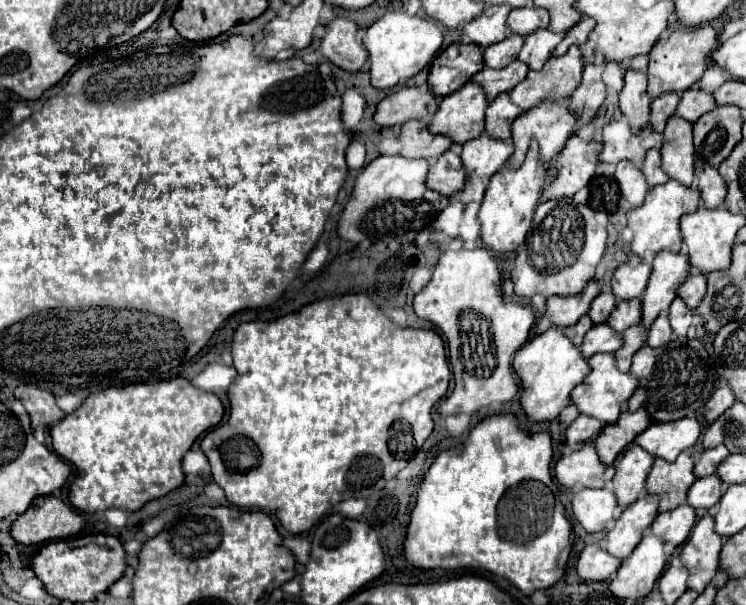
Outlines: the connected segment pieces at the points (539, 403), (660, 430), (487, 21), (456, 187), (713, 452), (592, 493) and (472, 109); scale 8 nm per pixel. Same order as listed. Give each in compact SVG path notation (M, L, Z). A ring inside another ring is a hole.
M550 326L544 334L536 336L534 340L526 342L514 356L514 370L518 372L522 380L522 398L520 404L530 420L542 422L542 420L554 420L568 404L570 404L570 392L576 384L584 380L584 376L590 374L588 358L582 356L580 348L576 348L570 338L564 334L562 328Z
M680 418L674 422L654 422L636 438L636 442L646 452L672 462L678 458L682 450L698 442L700 432L702 432L702 424L696 418Z
M500 4L500 6L486 6L484 12L474 18L472 22L464 24L462 34L466 42L474 42L482 48L490 46L492 42L500 42L504 40L510 30L506 26L506 18L510 14L510 6L508 4Z
M452 150L444 152L438 162L432 166L428 174L428 186L442 196L452 196L454 192L460 192L466 182L466 170L460 160L460 156Z
M716 446L716 448L710 448L710 450L704 450L700 460L696 462L696 476L702 478L702 476L710 476L716 472L716 468L720 466L720 462L728 456L730 452L726 450L726 446Z
M582 488L572 498L572 512L586 532L606 530L614 522L616 510L618 500L610 488Z
M470 80L466 86L440 100L430 126L440 134L448 134L454 142L464 144L486 130L486 108L488 98L484 88Z

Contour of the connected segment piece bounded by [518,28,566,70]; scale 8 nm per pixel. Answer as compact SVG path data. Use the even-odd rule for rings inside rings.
M540 28L526 36L526 42L518 54L518 58L524 58L532 70L540 70L544 62L552 56L552 50L562 42L566 34L564 32L552 32L548 28Z

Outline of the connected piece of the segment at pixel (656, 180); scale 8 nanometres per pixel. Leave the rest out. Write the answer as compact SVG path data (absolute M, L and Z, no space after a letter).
M648 150L646 160L642 164L644 176L648 180L648 186L658 186L668 182L668 174L662 170L662 158L660 158L660 150Z

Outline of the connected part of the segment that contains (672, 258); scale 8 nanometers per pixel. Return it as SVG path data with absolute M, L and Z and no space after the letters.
M662 250L654 258L652 278L642 296L642 324L650 326L660 312L666 312L676 298L684 278L690 274L690 260L684 252Z

